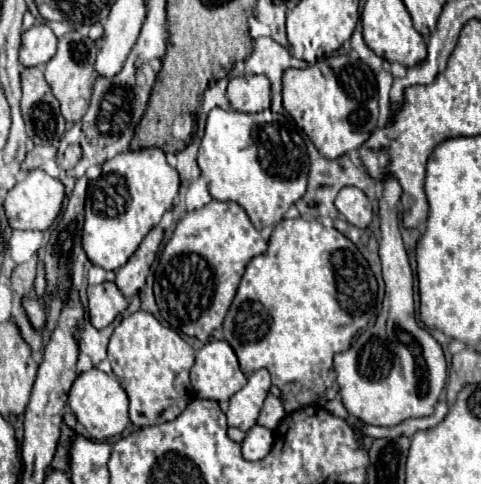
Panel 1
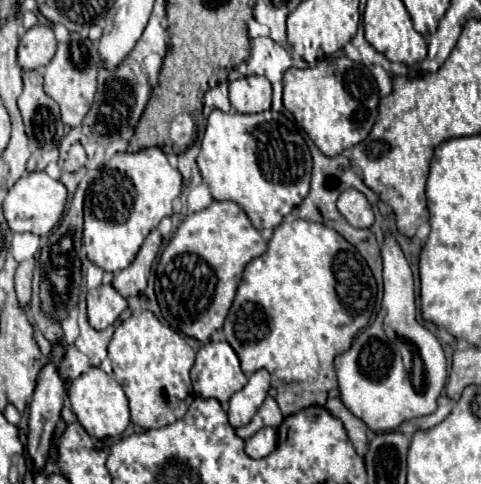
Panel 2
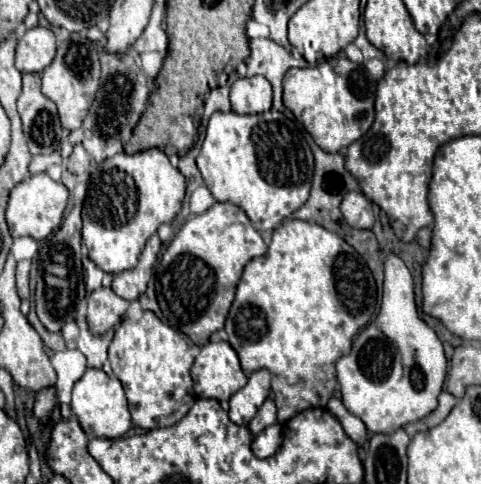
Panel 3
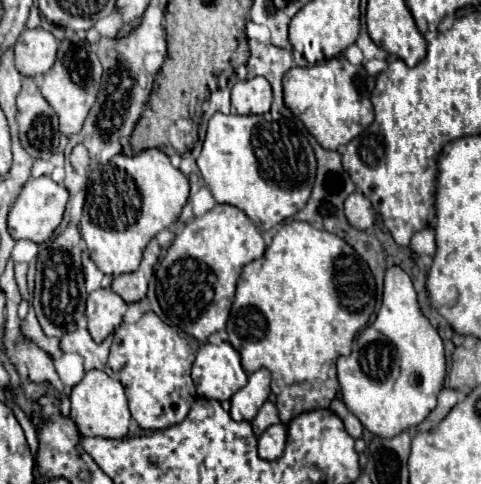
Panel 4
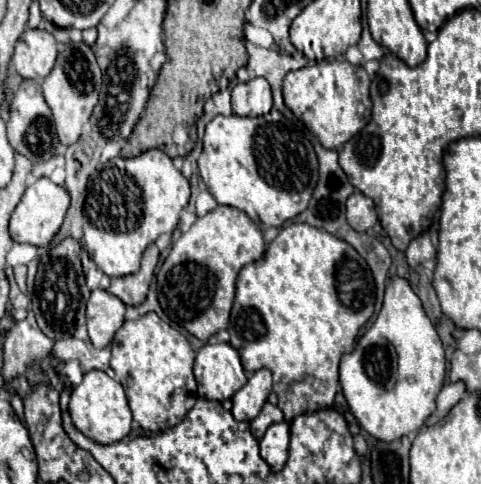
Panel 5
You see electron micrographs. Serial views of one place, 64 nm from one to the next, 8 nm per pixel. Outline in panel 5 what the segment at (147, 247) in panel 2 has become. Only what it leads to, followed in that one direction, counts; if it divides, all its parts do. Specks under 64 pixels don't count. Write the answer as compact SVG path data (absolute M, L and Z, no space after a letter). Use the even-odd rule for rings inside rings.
M150 244L142 256L142 266L136 274L128 274L128 276L120 276L120 278L112 278L110 290L114 296L118 296L126 306L138 306L146 300L148 294L148 286L150 280L154 278L154 268L158 264L158 248L156 244Z

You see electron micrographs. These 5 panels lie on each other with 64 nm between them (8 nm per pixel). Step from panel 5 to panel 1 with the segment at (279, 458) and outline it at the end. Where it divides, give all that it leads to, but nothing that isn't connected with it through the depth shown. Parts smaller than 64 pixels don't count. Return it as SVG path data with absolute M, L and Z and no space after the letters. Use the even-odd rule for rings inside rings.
M256 426L248 430L240 446L242 446L244 460L262 460L272 448L272 430L264 426Z

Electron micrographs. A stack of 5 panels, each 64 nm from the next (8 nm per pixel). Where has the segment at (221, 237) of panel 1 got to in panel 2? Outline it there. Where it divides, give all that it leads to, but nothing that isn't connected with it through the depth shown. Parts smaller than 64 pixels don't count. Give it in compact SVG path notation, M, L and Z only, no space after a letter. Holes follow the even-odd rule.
M214 200L208 208L188 214L160 254L156 266L156 298L164 320L174 330L206 344L210 334L224 324L244 266L264 252L266 242L262 234L236 202Z

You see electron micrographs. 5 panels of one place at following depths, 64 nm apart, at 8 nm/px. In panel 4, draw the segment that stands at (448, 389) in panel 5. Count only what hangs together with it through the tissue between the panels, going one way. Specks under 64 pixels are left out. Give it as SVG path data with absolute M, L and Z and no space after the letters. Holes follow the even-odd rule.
M442 388L442 392L438 394L438 406L430 412L428 420L432 424L438 424L456 406L456 402L458 402L458 392L452 392L450 388Z

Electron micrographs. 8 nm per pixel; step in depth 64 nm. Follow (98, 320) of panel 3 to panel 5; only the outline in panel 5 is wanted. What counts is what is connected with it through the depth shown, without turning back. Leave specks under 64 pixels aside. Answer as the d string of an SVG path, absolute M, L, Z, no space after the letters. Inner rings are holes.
M92 290L88 298L88 334L96 348L104 348L124 322L126 304L106 290Z

